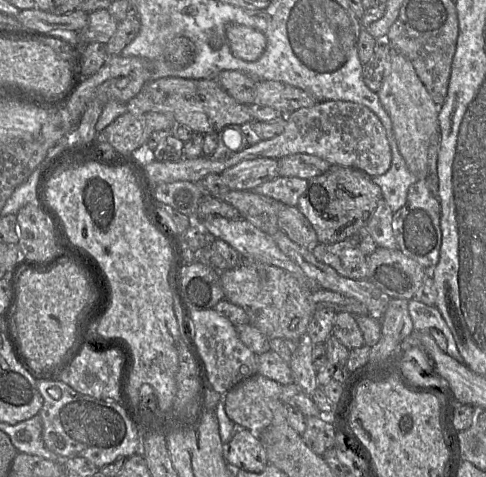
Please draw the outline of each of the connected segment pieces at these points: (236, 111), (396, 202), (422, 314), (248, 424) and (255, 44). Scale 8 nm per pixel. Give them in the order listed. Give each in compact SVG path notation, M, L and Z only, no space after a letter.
M164 77L148 81L127 105L131 113L161 112L171 114L176 125L184 125L196 133L219 133L224 127L232 124L243 125L253 122L247 105L238 103L232 98L216 79L185 79Z
M394 133L393 137L389 141L392 154L391 166L385 174L375 176L372 180L381 188L383 199L394 214L405 205L409 187L416 183L418 178L407 168Z
M413 298L408 302L408 310L415 331L428 331L431 328L440 330L447 339L446 353L457 361L463 362L453 334L436 306L428 306Z
M261 374L252 375L237 383L224 395L225 412L236 425L252 432L262 432L272 423L275 407L284 404L280 401L282 387Z
M229 24L225 34L233 56L247 62L258 60L267 46L266 36L248 26Z

